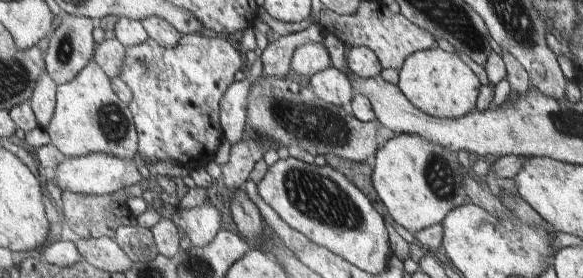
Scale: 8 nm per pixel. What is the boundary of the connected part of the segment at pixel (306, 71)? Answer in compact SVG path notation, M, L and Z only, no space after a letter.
M322 42L305 44L296 49L292 76L312 78L320 71L329 69L331 64L330 53L326 51L326 45L323 45Z

